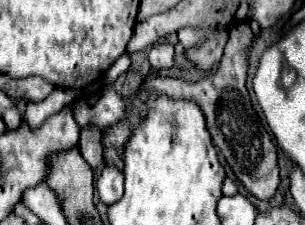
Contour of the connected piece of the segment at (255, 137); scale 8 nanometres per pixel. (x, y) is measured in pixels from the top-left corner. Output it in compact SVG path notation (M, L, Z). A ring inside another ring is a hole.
M242 21L236 27L232 27L230 39L226 43L224 57L222 57L218 69L196 83L186 83L182 79L172 79L172 77L156 77L152 73L146 75L144 83L140 85L140 91L128 103L126 117L118 125L112 125L104 131L104 141L102 141L104 161L123 170L124 147L132 137L132 129L142 125L142 121L148 113L146 103L148 103L150 95L166 95L170 99L186 99L186 101L194 101L202 109L214 145L220 149L220 153L224 155L224 159L232 167L234 175L240 179L240 183L254 197L266 199L266 201L272 199L274 193L278 191L278 185L280 185L280 167L278 167L276 145L272 143L270 133L264 129L256 111L252 109L250 95L246 91L246 71L248 71L246 59L248 59L250 41L252 41L252 29L250 29L248 21Z

